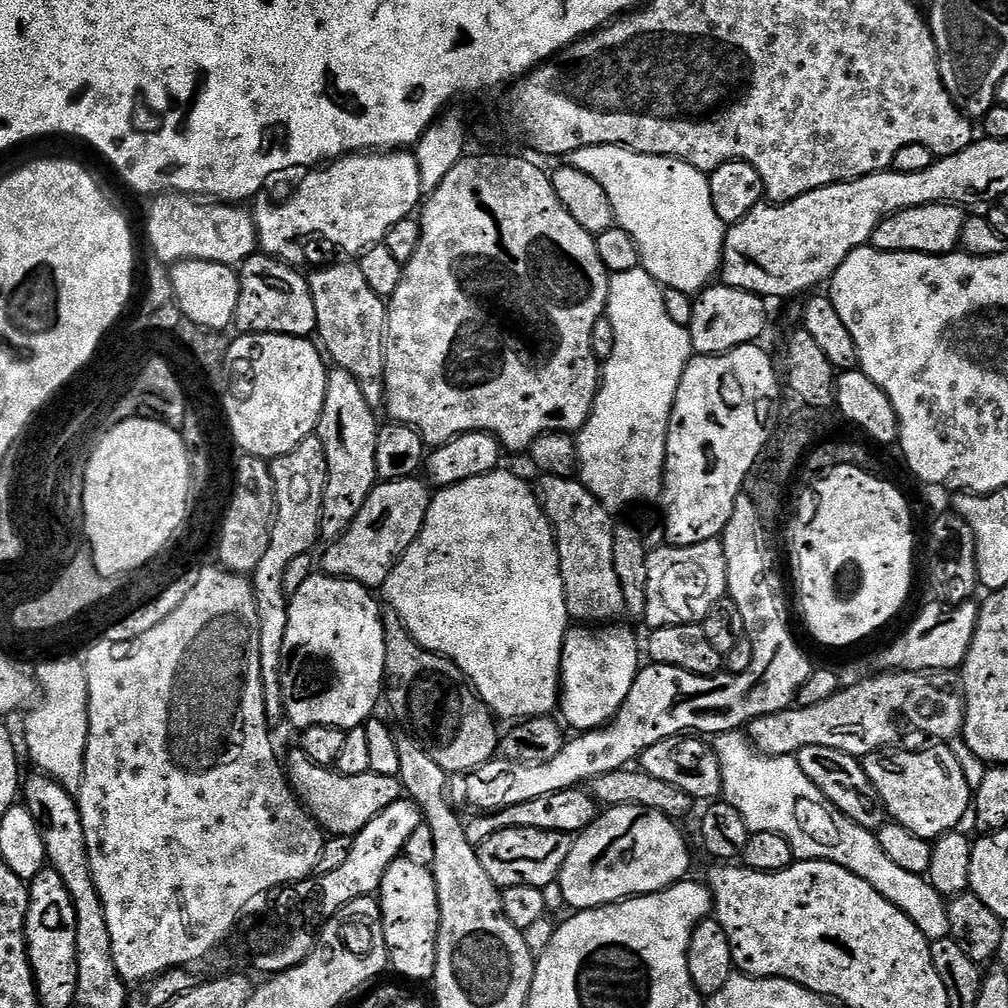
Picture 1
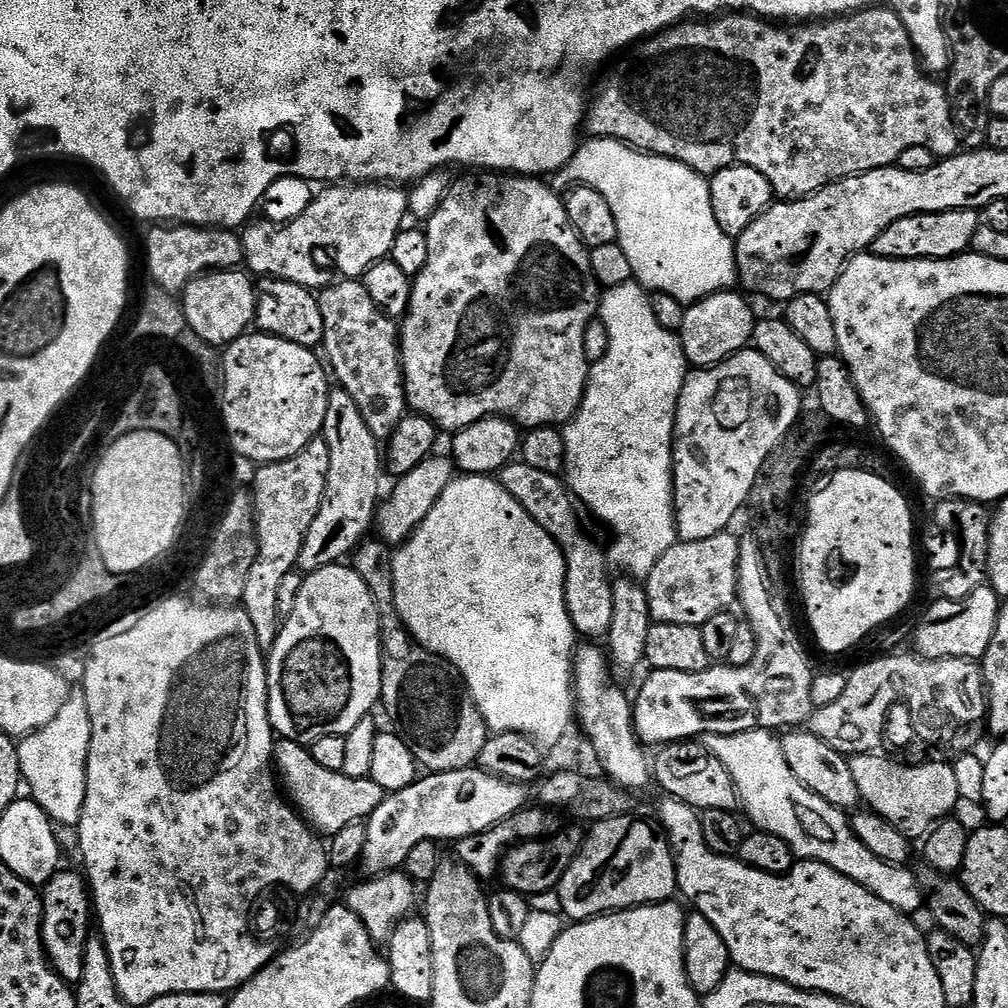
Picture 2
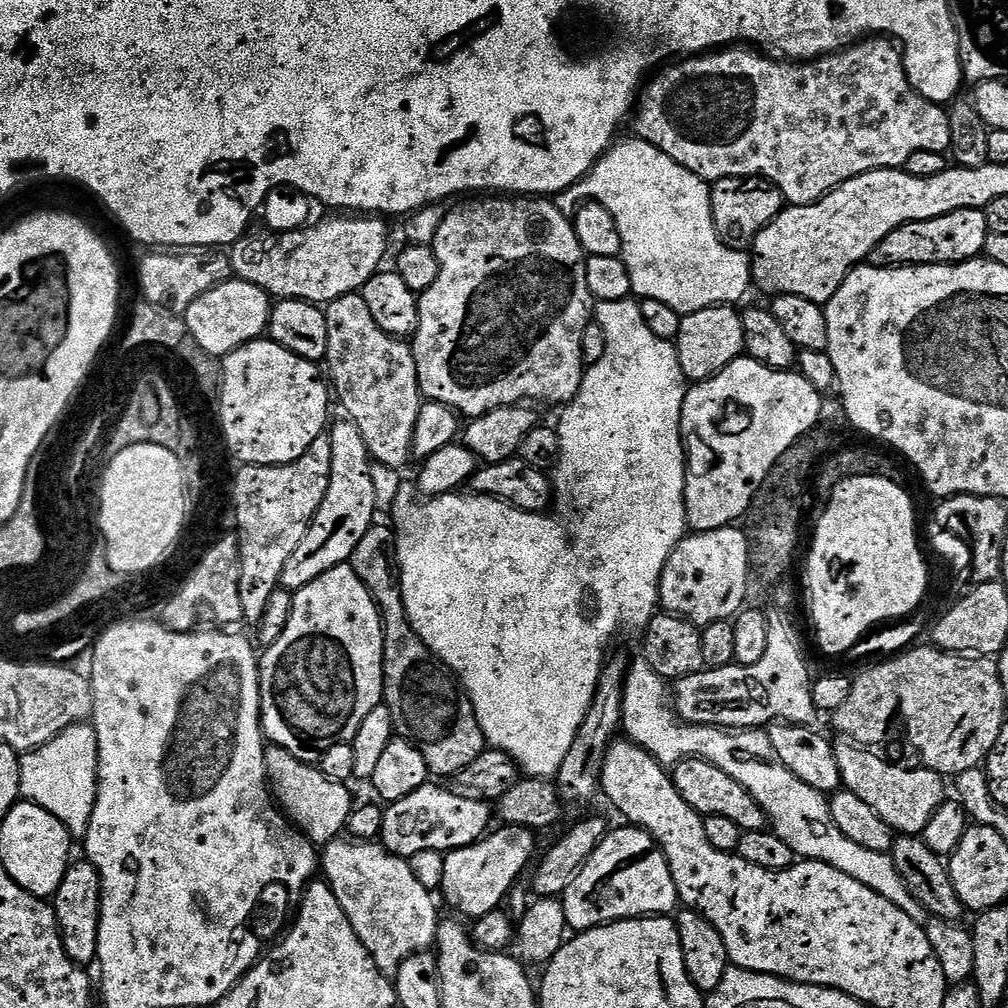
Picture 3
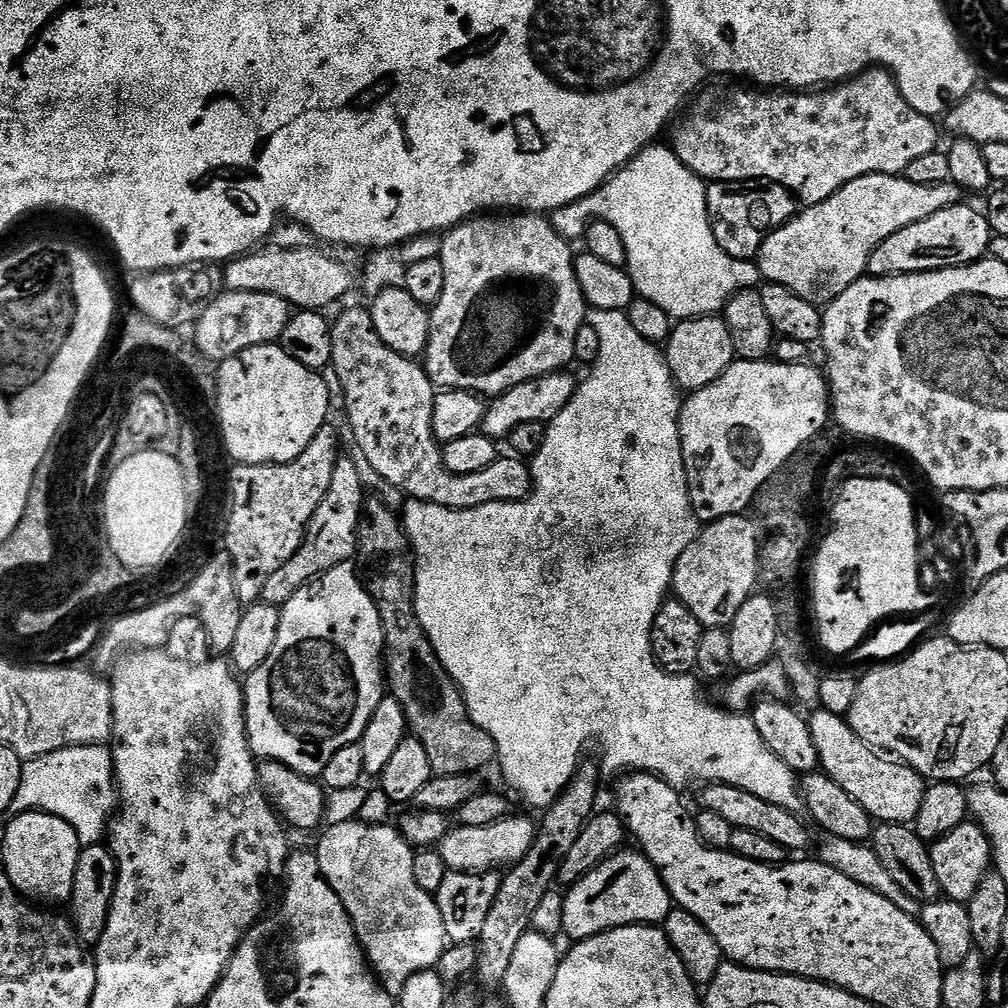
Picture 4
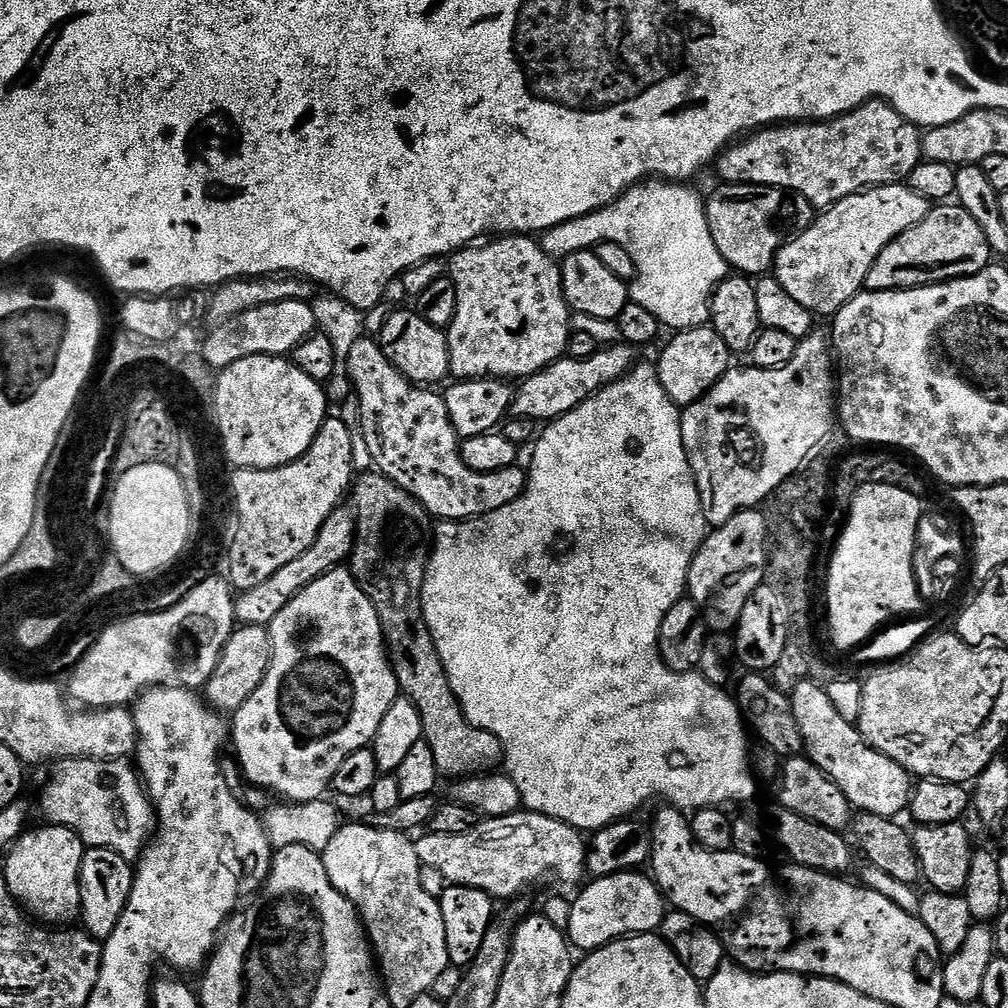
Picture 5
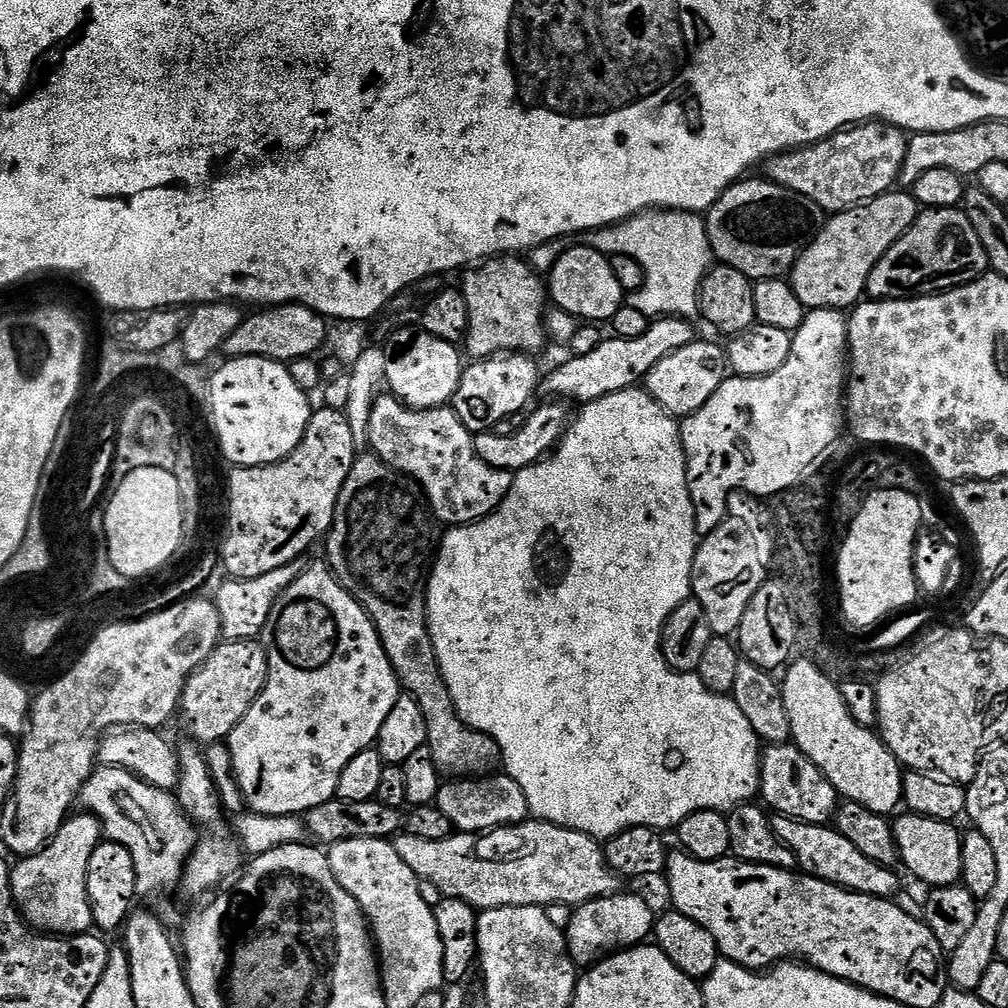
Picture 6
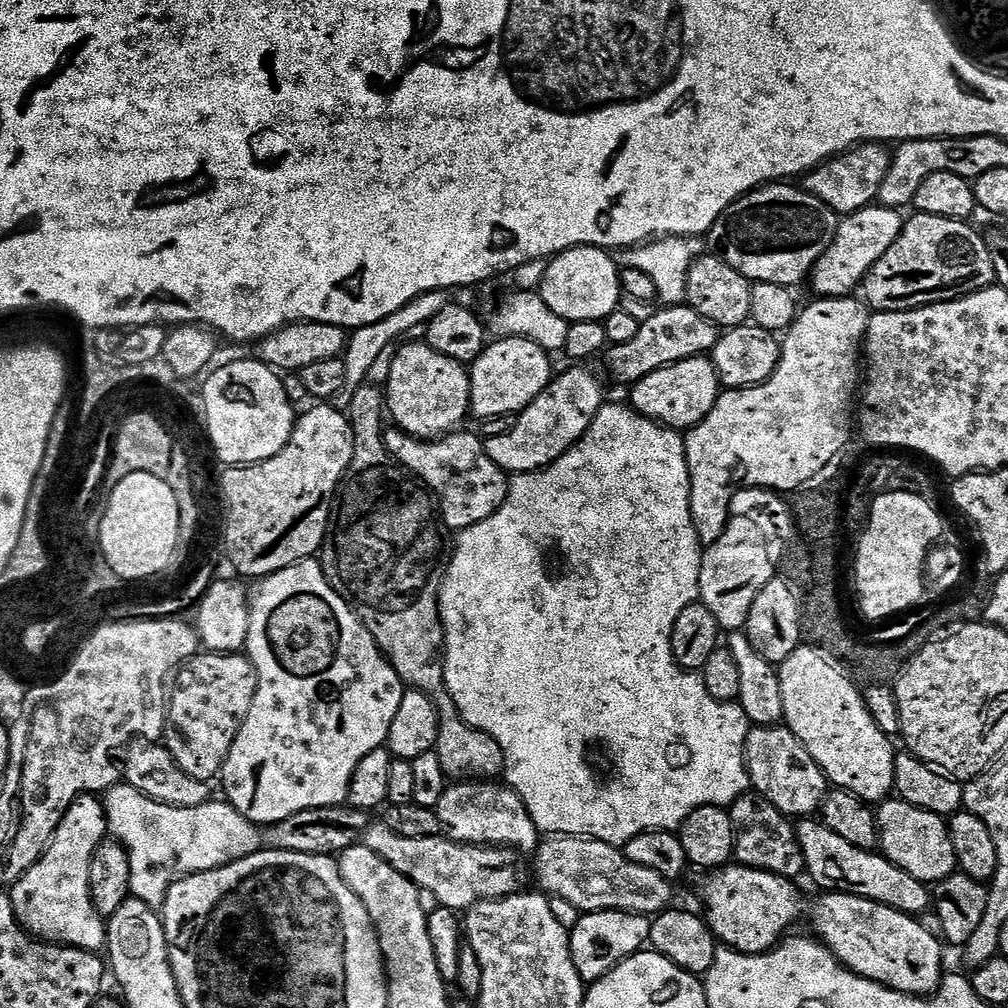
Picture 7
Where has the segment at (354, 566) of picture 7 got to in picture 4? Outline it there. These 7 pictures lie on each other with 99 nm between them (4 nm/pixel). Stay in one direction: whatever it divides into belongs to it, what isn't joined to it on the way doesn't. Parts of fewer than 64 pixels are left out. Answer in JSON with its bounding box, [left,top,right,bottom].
[354,499,497,776]

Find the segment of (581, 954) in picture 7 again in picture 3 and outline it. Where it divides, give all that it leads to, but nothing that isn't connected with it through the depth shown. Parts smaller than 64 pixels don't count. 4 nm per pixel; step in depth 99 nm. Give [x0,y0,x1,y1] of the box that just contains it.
[564,826,678,933]

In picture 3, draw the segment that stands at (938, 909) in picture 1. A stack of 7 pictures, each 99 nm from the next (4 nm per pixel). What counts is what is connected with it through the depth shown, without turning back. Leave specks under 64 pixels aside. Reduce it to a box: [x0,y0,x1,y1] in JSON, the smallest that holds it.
[622,663,930,926]

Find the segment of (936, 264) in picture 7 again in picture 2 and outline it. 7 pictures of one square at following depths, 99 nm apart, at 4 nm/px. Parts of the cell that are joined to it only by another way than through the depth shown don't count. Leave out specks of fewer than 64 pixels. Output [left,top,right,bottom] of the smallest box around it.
[870,208,982,260]

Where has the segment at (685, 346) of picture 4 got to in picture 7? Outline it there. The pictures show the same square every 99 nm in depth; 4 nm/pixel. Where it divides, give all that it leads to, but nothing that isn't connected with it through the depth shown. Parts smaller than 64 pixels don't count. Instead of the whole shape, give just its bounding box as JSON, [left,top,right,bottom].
[630,355,721,430]

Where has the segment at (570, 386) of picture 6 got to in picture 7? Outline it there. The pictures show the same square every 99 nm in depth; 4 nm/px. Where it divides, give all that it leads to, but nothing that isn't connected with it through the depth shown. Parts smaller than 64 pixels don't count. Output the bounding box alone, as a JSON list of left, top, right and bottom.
[607,306,721,386]

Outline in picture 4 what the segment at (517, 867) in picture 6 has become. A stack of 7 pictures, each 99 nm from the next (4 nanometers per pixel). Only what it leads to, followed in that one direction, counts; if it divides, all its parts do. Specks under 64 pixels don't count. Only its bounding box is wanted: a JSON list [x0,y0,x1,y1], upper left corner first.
[438,815,538,874]

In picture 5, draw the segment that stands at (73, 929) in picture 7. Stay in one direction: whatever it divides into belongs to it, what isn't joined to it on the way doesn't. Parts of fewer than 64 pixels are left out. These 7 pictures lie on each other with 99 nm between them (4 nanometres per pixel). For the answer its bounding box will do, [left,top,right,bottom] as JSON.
[2,823,86,926]

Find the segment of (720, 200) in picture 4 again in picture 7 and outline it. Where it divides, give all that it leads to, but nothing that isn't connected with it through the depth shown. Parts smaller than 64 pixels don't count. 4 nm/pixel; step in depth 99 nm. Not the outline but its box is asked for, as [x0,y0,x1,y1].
[706,182,841,289]

